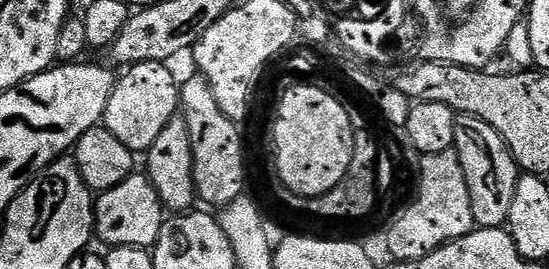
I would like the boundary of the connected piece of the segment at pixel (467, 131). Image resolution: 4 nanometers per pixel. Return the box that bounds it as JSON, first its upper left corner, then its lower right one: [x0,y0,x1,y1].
[453,116,519,228]

